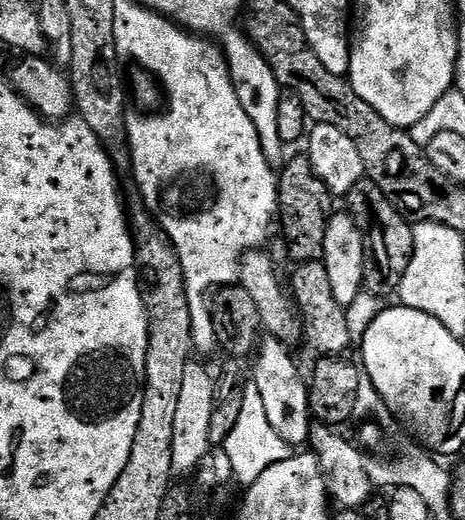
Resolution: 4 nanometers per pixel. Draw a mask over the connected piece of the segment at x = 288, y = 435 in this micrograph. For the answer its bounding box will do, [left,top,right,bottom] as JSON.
[253,337,313,449]

